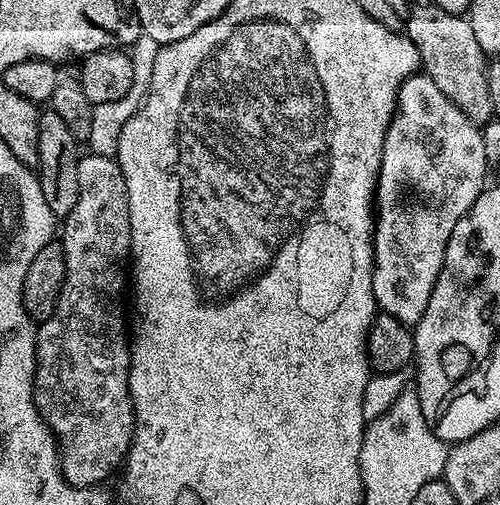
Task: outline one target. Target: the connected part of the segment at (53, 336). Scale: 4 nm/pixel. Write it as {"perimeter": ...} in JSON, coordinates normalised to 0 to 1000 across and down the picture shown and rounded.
{"perimeter":[[[190,305],[162,307],[156,321],[156,402],[148,416],[126,430],[128,501],[132,503],[132,550],[120,576],[116,598],[108,606],[108,622],[92,630],[72,653],[72,745],[64,750],[64,794],[80,826],[96,838],[96,848],[120,889],[120,935],[132,954],[150,966],[180,966],[206,960],[206,950],[222,939],[224,927],[238,929],[250,917],[256,885],[264,879],[264,850],[272,844],[272,822],[264,810],[264,790],[256,778],[256,727],[260,725],[260,665],[252,655],[252,626],[248,634],[248,586],[252,594],[252,549],[260,539],[260,501],[264,473],[260,471],[260,408],[252,384],[252,352],[244,352],[244,337],[230,315]]]}

